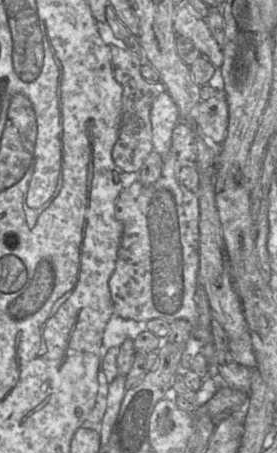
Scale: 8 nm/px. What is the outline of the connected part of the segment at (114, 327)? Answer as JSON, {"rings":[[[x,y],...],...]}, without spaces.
{"rings":[[[114,311],[104,330],[101,347],[100,369],[104,356],[111,347],[120,347],[127,338],[135,339],[145,330],[147,330],[146,321],[124,319]]]}

